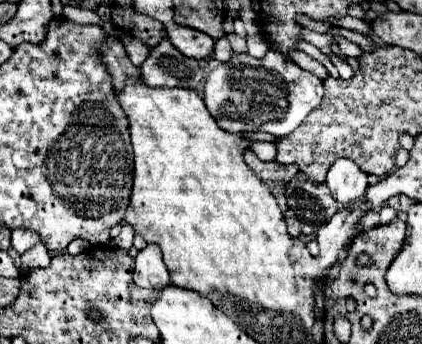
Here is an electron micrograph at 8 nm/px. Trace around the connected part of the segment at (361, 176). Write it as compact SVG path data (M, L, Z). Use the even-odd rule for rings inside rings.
M336 159L328 169L326 185L340 205L354 205L360 197L364 197L368 187L368 173L364 173L350 159Z

